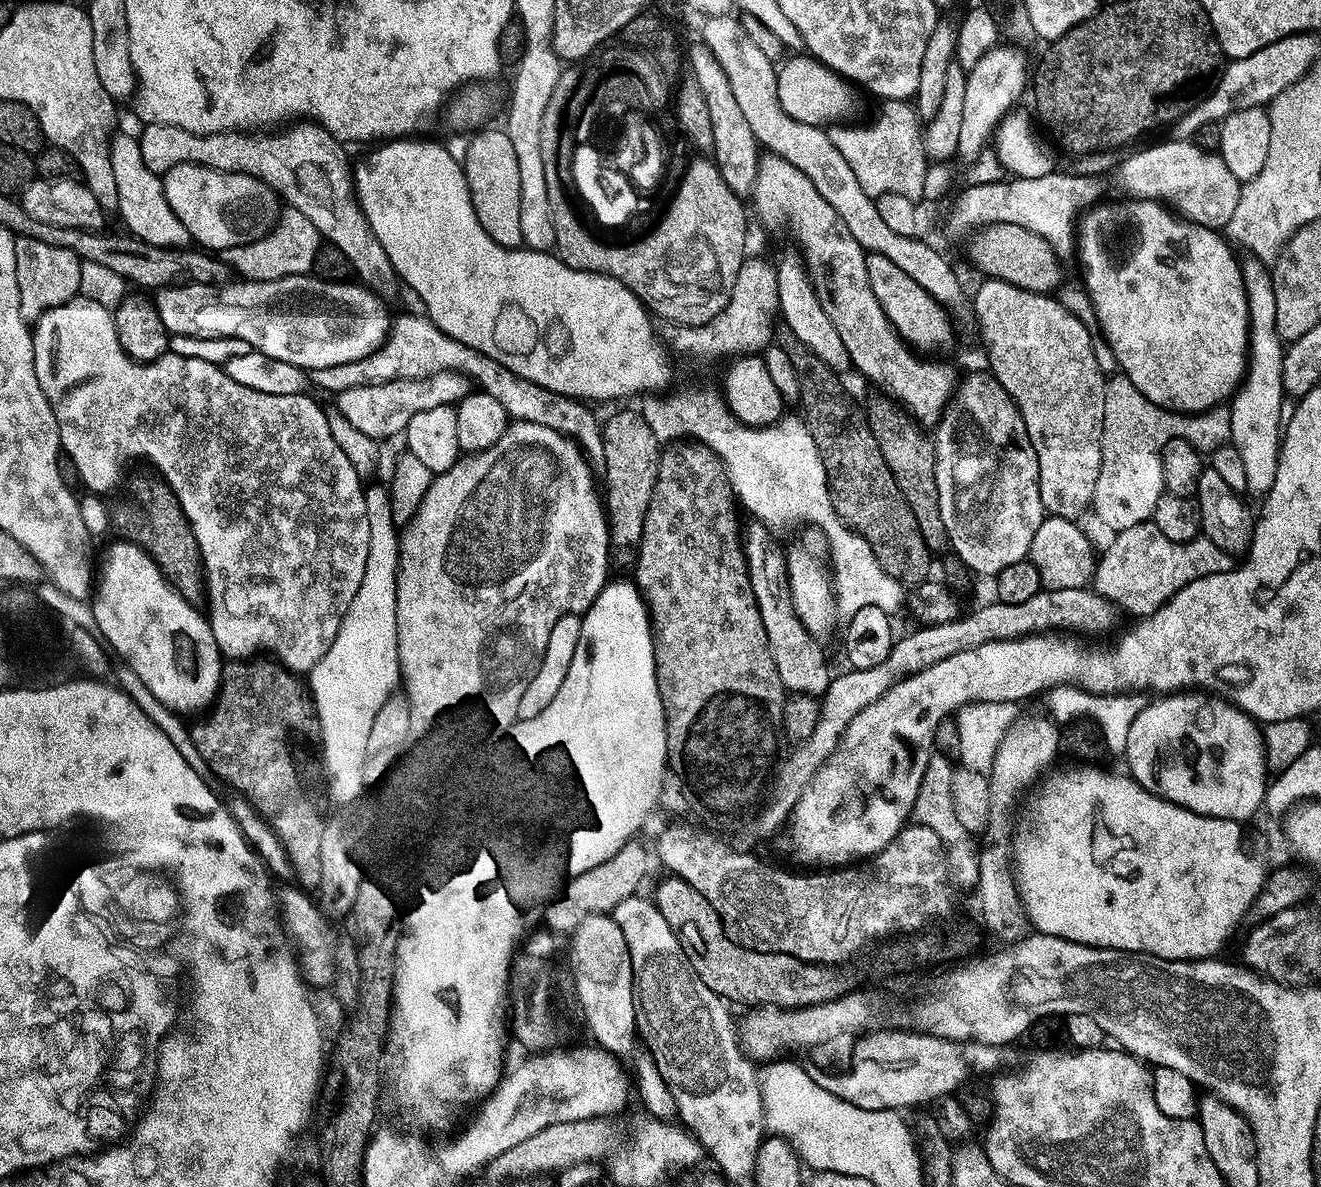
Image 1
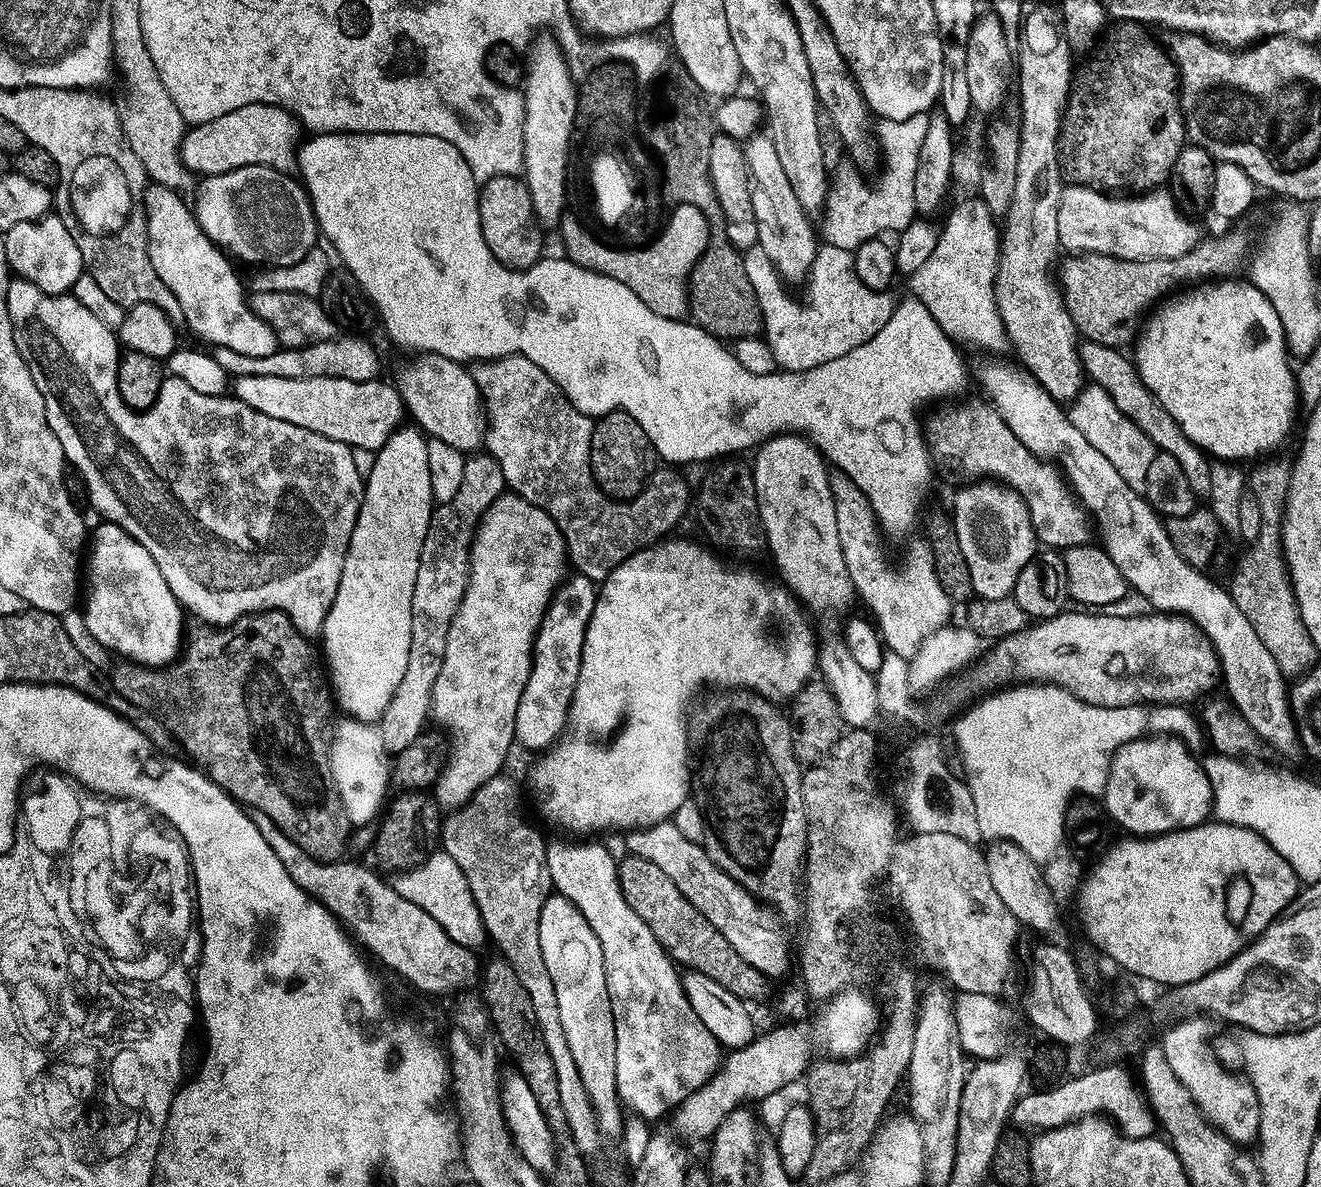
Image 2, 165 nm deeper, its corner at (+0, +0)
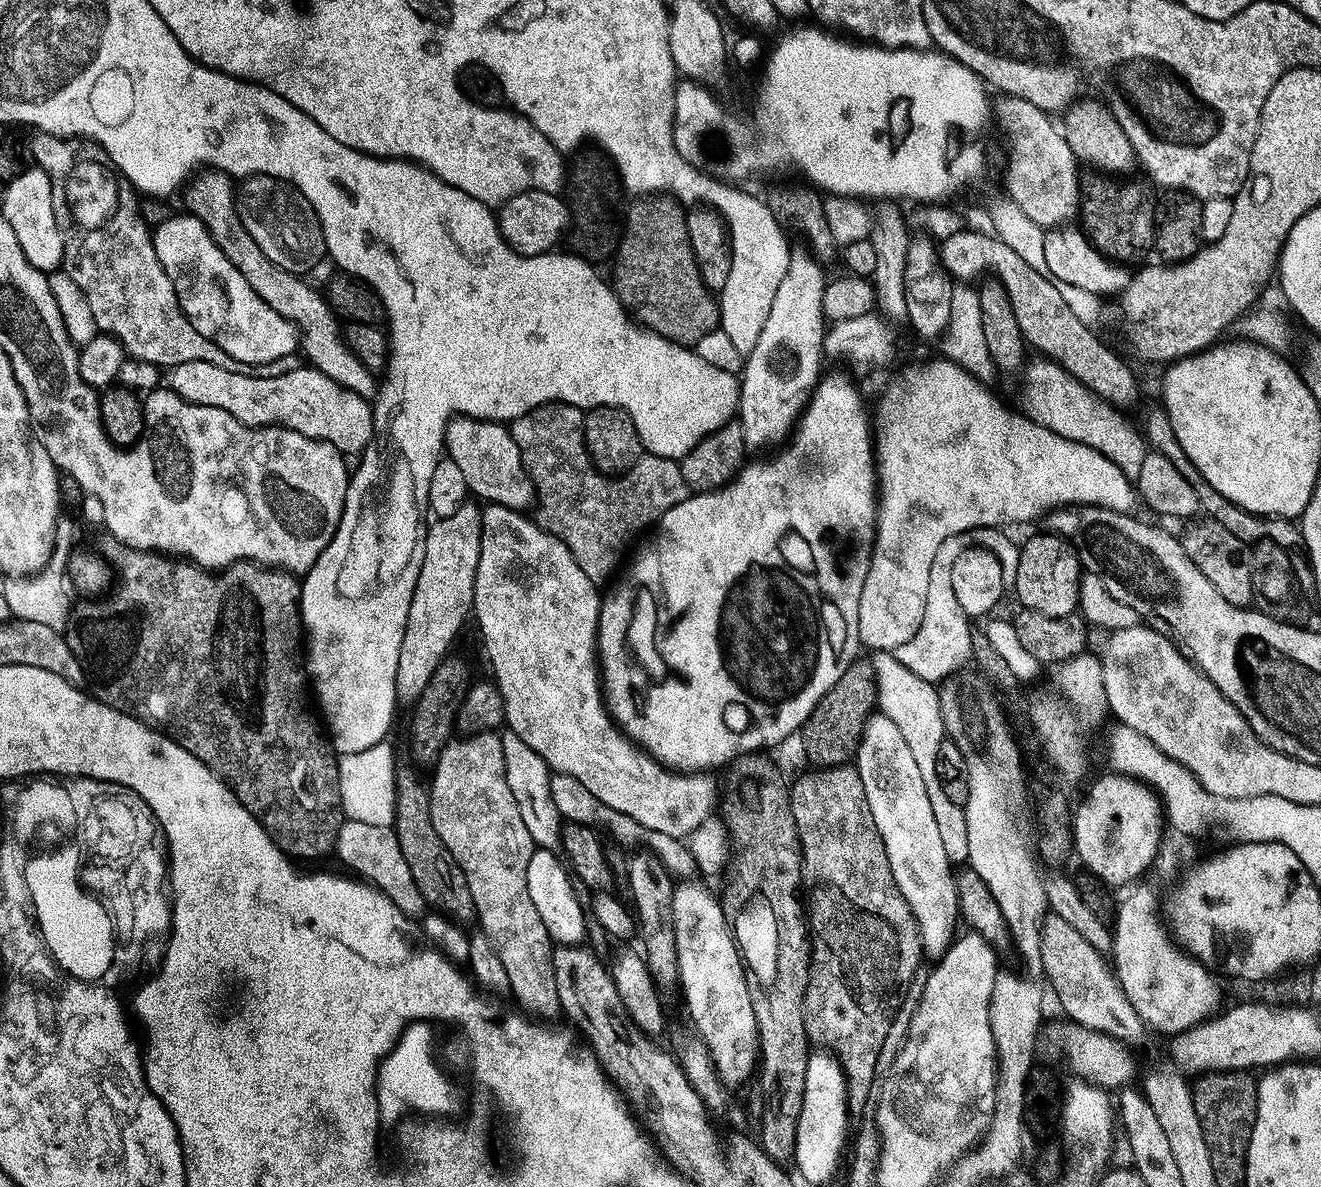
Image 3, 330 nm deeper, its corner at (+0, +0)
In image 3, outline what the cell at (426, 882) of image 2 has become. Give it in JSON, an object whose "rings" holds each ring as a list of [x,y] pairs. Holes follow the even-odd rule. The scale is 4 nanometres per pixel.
{"rings":[[[345,819],[340,824],[334,854],[350,868],[349,871],[386,893],[394,906],[398,906],[398,910],[402,910],[407,916],[416,918],[425,911],[426,903],[410,874],[393,827],[367,825],[366,822]]]}

